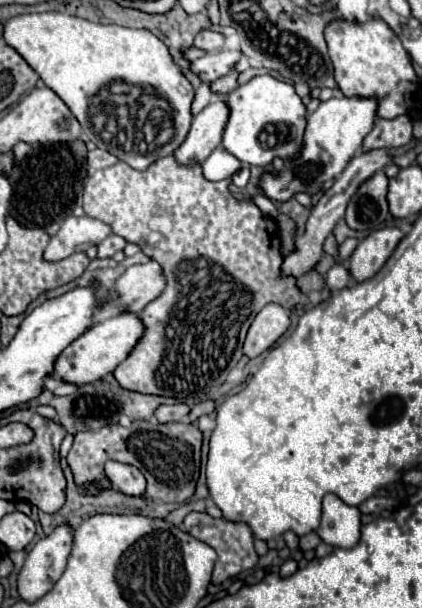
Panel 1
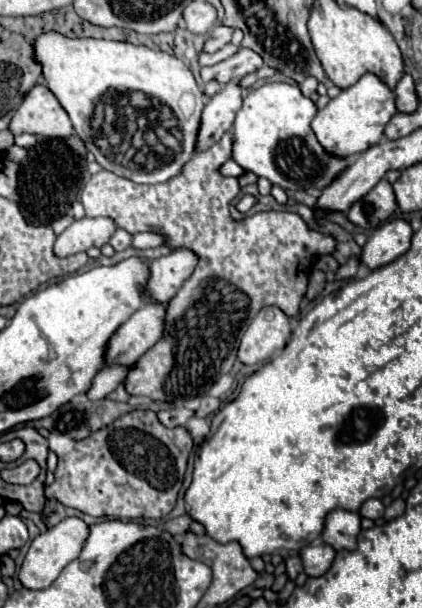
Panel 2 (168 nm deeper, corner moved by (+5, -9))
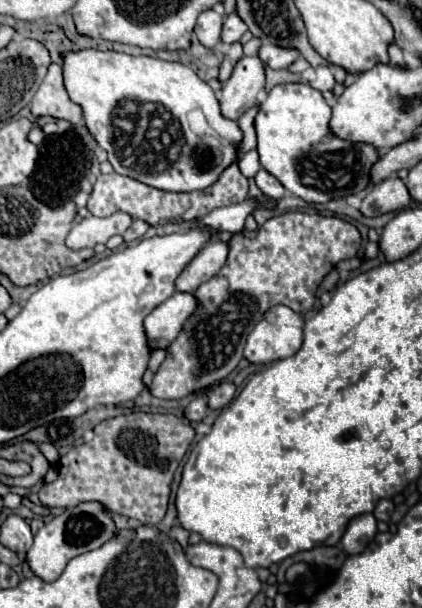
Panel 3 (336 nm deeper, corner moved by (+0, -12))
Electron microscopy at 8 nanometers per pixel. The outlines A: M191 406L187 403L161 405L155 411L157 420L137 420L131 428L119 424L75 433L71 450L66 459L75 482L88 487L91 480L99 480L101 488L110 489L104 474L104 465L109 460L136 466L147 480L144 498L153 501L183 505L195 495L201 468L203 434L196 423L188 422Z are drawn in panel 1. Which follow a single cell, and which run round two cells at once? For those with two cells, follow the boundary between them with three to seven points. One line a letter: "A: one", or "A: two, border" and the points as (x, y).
A: two, border (156, 420), (160, 423), (171, 421), (187, 422)

